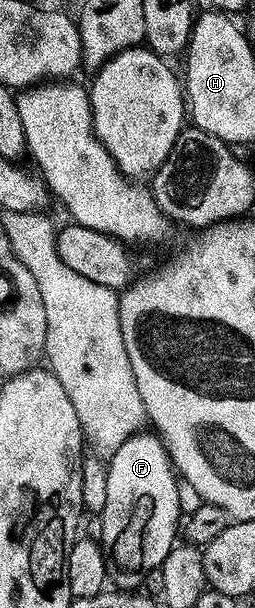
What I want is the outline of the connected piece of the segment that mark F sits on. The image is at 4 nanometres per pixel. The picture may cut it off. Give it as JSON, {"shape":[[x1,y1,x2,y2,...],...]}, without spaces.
{"shape":[[140,431,129,437,116,450,107,464,106,505,100,514,103,546,108,547,111,562,116,565,115,586,123,591,137,590,146,574,159,570,176,544,178,519,182,517,179,503,179,478,170,461,170,454,161,438,153,432]]}

